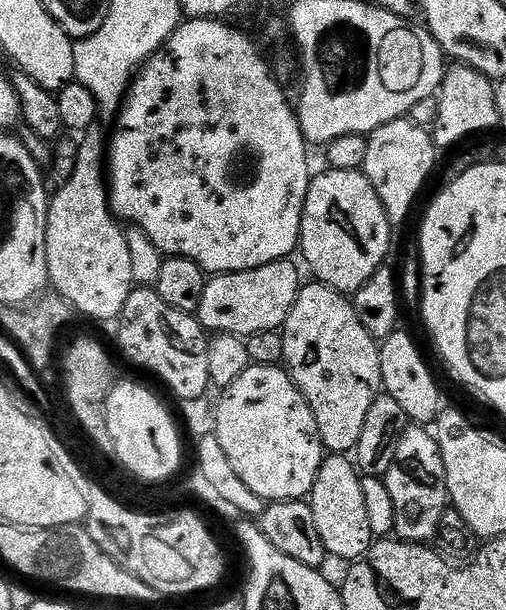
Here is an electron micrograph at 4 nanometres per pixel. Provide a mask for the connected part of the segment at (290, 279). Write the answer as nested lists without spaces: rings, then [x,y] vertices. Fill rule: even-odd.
[[[285,259],[250,271],[209,276],[206,291],[202,291],[202,303],[196,309],[195,316],[212,335],[232,333],[247,339],[262,331],[279,330],[290,315],[302,288],[300,273],[294,262]]]

